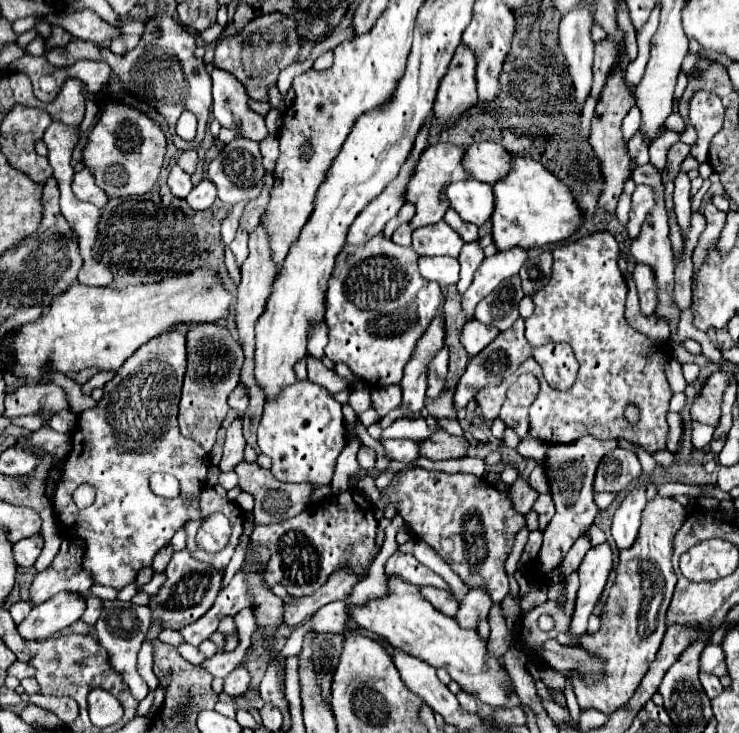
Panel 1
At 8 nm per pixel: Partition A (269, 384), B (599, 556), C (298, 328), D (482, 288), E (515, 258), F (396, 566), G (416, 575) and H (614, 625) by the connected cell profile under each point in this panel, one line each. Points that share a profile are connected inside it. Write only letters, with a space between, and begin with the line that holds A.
A C
B
D E
F G
H

